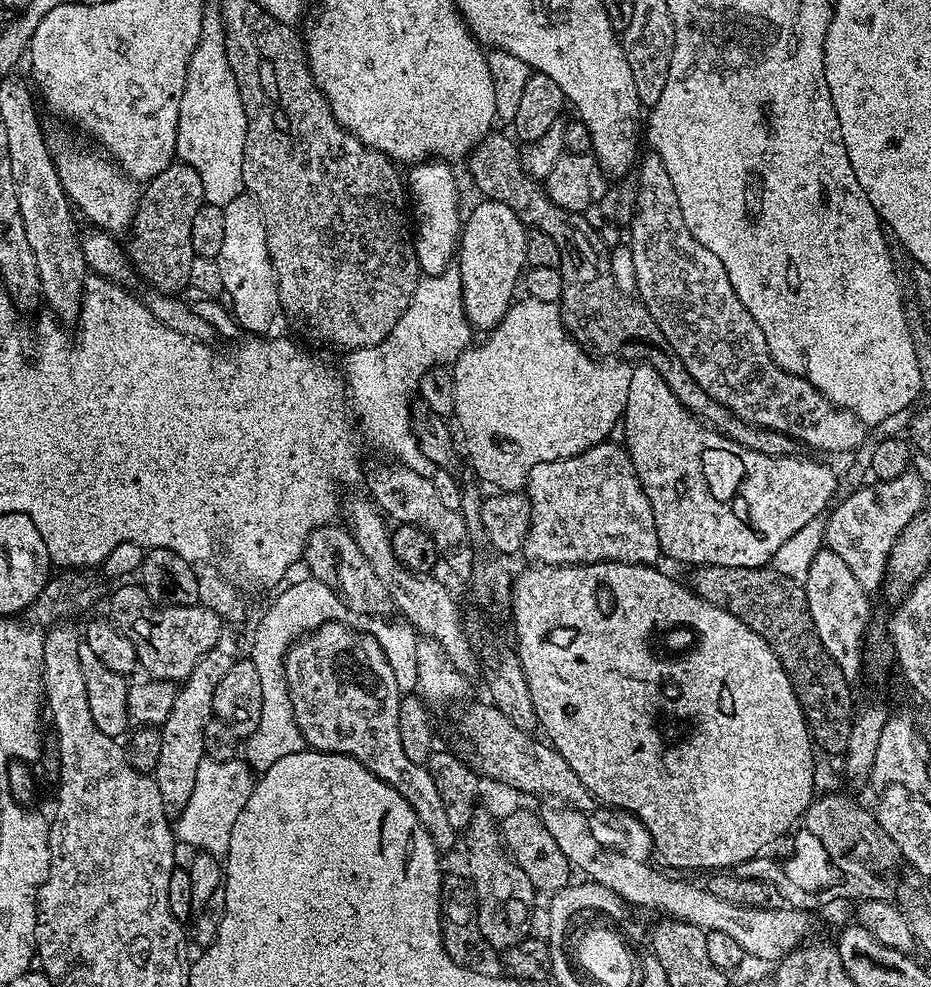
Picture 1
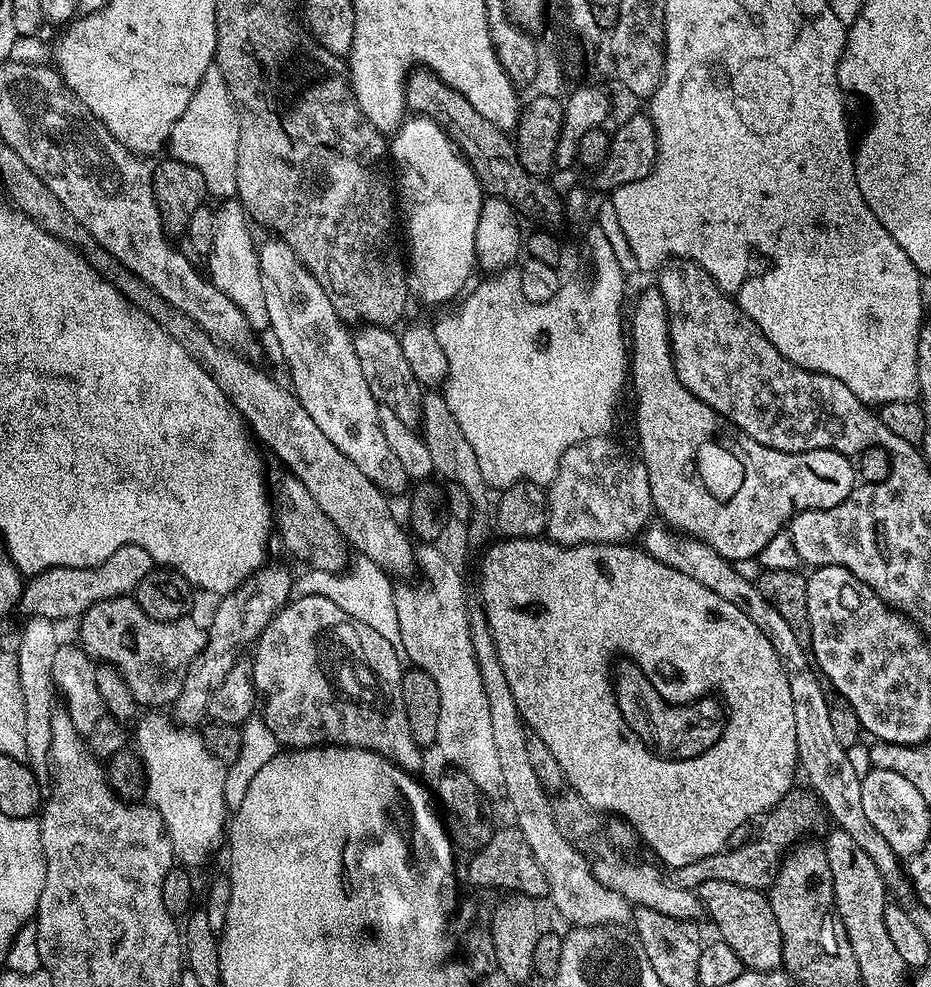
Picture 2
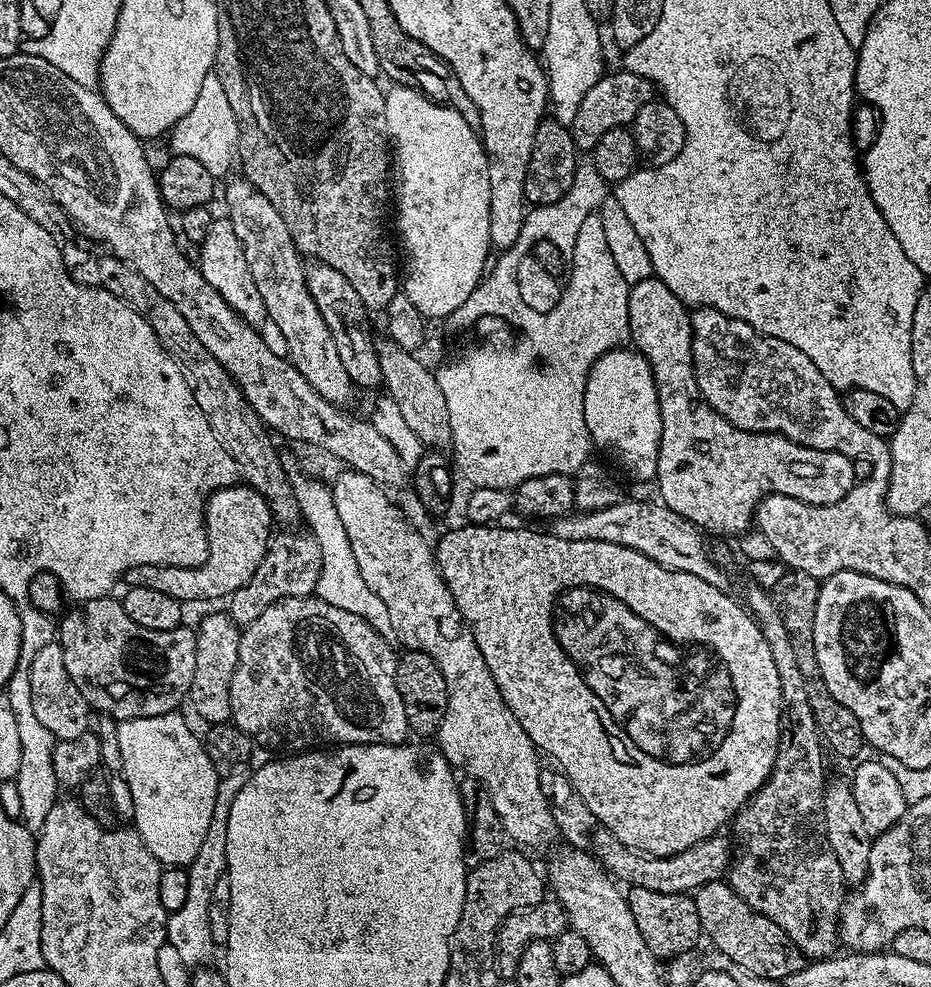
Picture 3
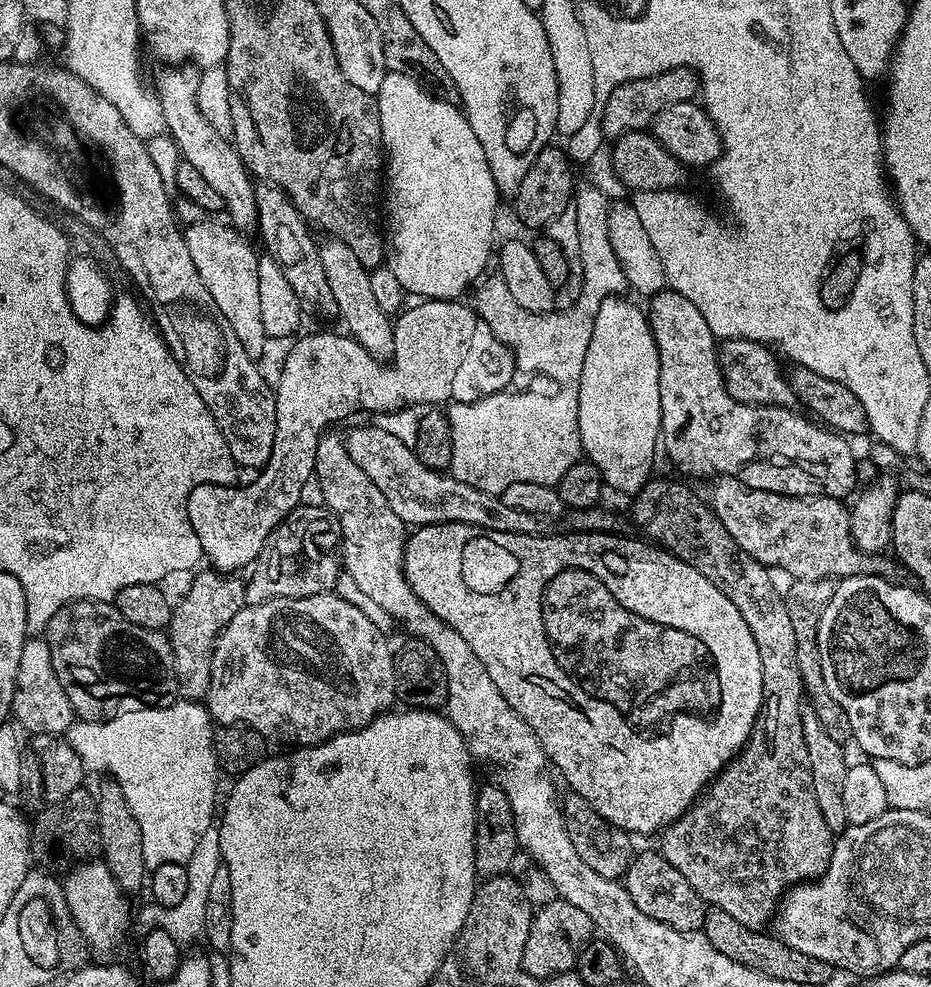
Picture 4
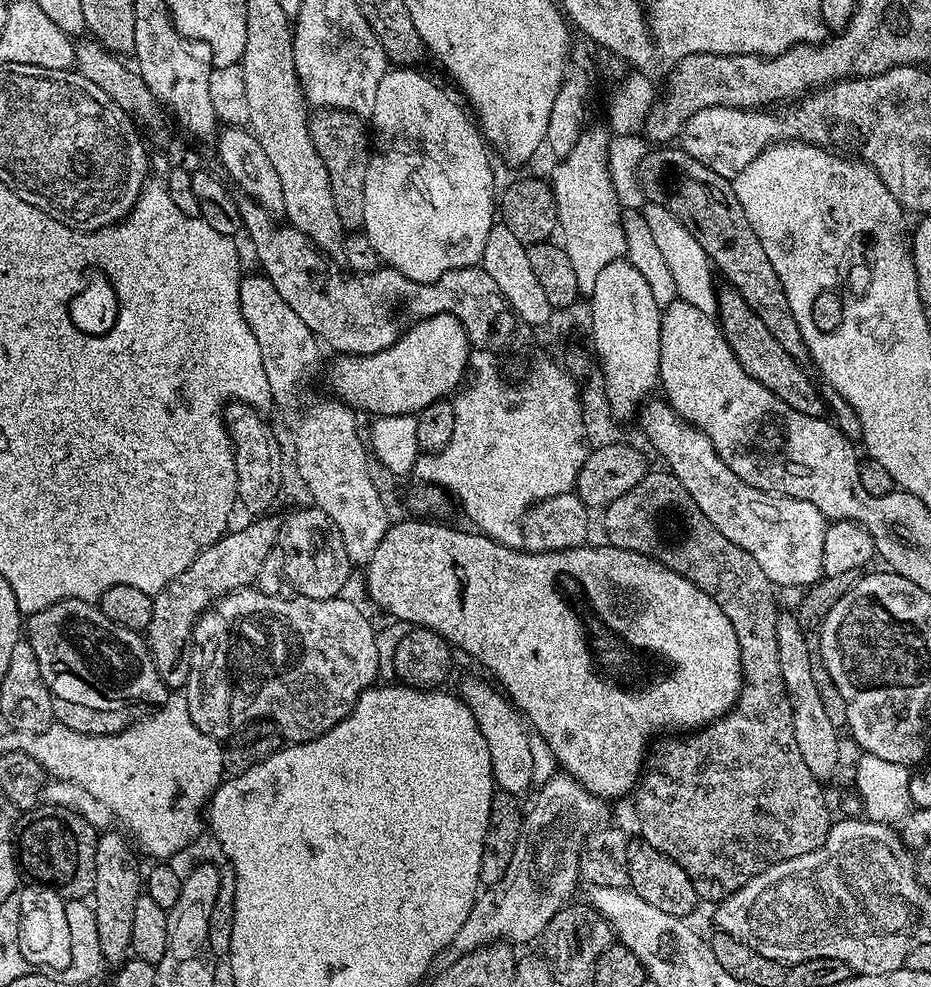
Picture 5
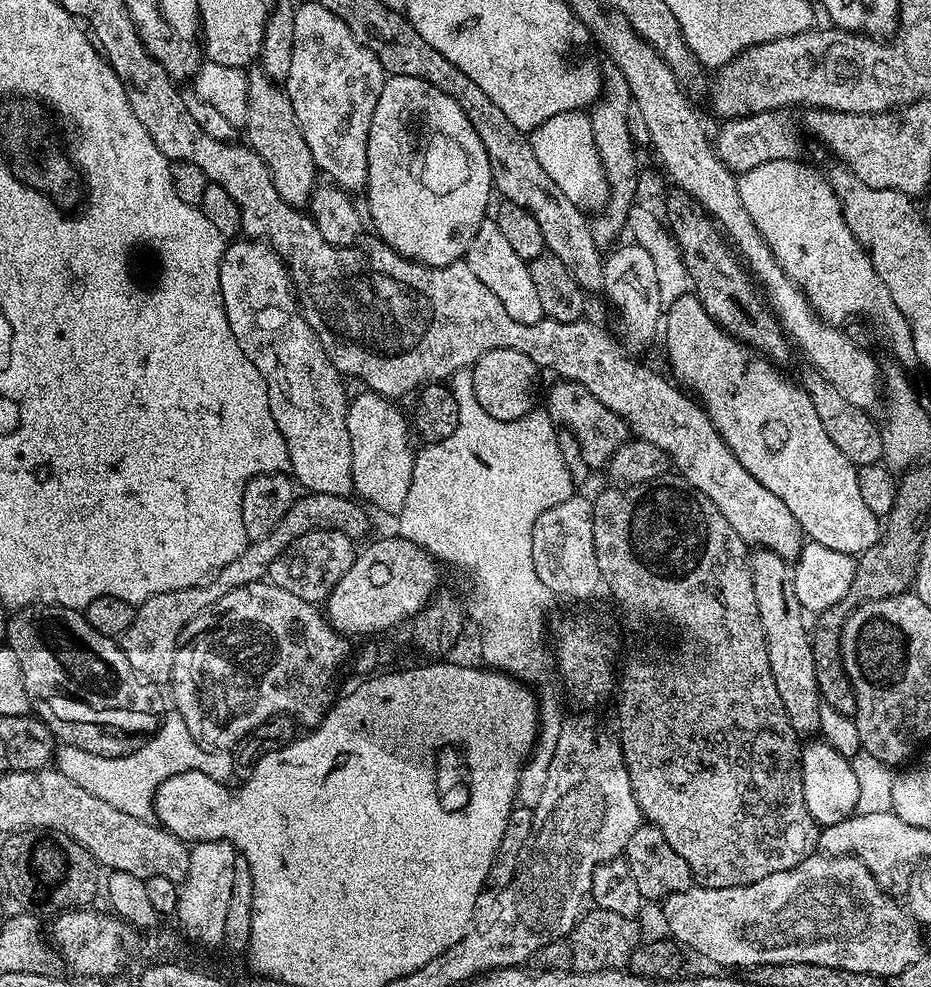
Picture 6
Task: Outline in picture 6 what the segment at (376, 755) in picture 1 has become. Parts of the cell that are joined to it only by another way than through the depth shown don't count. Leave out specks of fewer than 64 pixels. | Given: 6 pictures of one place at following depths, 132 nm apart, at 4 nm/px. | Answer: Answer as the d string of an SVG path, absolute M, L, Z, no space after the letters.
M261 582L259 584L247 584L246 586L242 586L241 588L235 588L234 591L228 592L225 594L221 600L218 601L217 604L213 604L211 608L208 609L207 612L204 612L200 616L195 616L191 622L187 624L187 626L182 630L182 634L180 635L180 645L176 648L176 653L174 654L174 670L172 671L172 678L170 681L170 689L172 688L172 696L170 692L170 700L174 703L174 711L180 715L182 718L182 722L186 722L186 730L190 730L190 734L194 738L194 742L198 742L202 747L207 748L209 750L215 750L218 752L228 752L229 750L235 749L236 745L240 743L241 740L244 739L245 736L249 736L255 728L258 727L262 722L266 722L272 716L290 716L293 721L297 725L303 726L305 724L305 729L311 730L321 724L324 721L324 716L328 711L331 710L334 701L337 699L338 691L336 692L336 675L340 672L340 667L344 664L344 659L349 659L350 656L350 648L348 652L348 644L349 641L345 639L341 633L336 632L330 627L327 615L317 605L311 604L310 602L306 602L302 598L296 597L295 594L289 594L288 591L282 590L278 586L274 586L271 582Z

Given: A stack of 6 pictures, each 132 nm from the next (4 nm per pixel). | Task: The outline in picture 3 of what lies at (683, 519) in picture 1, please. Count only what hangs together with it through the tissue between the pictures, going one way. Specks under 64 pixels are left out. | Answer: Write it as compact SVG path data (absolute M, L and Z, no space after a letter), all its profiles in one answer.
M656 275L631 285L628 290L628 334L635 351L648 359L658 390L662 414L662 438L658 450L658 470L655 487L660 487L659 499L674 514L682 514L705 533L716 536L736 536L749 531L756 507L765 494L777 492L798 498L803 504L833 504L843 498L857 483L852 461L842 454L810 450L795 444L776 432L747 432L734 426L704 400L698 390L692 361L692 312L689 305L675 296Z

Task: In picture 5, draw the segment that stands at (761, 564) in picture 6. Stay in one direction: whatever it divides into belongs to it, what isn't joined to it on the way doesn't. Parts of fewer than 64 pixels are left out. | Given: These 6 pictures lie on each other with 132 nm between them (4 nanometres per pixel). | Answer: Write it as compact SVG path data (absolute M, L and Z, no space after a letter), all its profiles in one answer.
M781 611L776 617L776 637L778 638L778 666L782 669L782 682L786 686L786 694L792 711L794 726L794 742L798 742L798 751L802 753L802 762L806 762L806 770L814 774L814 778L827 782L836 772L840 764L841 733L830 722L826 710L822 706L822 698L818 695L818 685L810 671L810 662L814 654L806 646L805 632L791 611Z

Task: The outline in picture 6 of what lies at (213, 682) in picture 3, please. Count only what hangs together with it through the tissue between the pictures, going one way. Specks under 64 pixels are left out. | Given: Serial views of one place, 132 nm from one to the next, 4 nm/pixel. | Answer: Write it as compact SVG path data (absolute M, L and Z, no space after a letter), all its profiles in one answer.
M321 492L300 495L293 499L290 510L286 510L286 518L282 518L282 522L278 522L278 526L274 526L274 530L266 534L266 538L251 541L248 547L242 550L242 554L238 554L238 558L230 562L230 566L221 568L207 582L196 584L193 588L158 594L136 608L134 622L130 622L124 635L119 637L118 643L126 654L126 662L134 666L139 676L157 686L167 685L172 678L174 654L180 645L180 635L187 624L195 616L207 612L213 604L217 604L225 594L234 591L235 588L261 583L267 577L274 558L278 558L278 554L282 554L282 550L286 550L286 546L290 546L294 538L302 538L302 534L310 534L310 530L321 528L346 534L352 541L360 542L372 528L372 520L359 499Z

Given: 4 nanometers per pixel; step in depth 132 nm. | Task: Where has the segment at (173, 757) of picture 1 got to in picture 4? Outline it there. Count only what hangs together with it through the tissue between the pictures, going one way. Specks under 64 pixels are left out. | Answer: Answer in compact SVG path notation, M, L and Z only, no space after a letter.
M301 503L273 530L251 569L252 577L247 577L244 586L245 604L265 604L271 600L306 598L335 589L342 573L342 564L338 559L338 549L341 547L340 523L328 507L317 504Z

